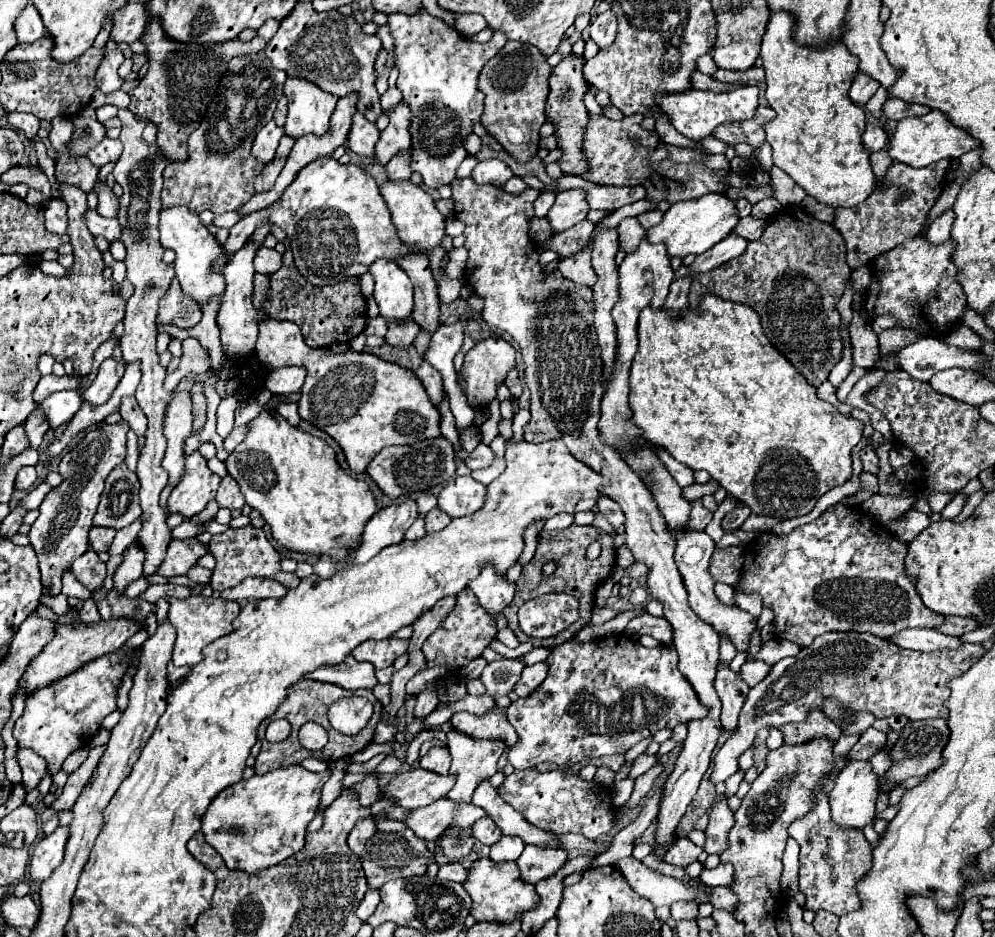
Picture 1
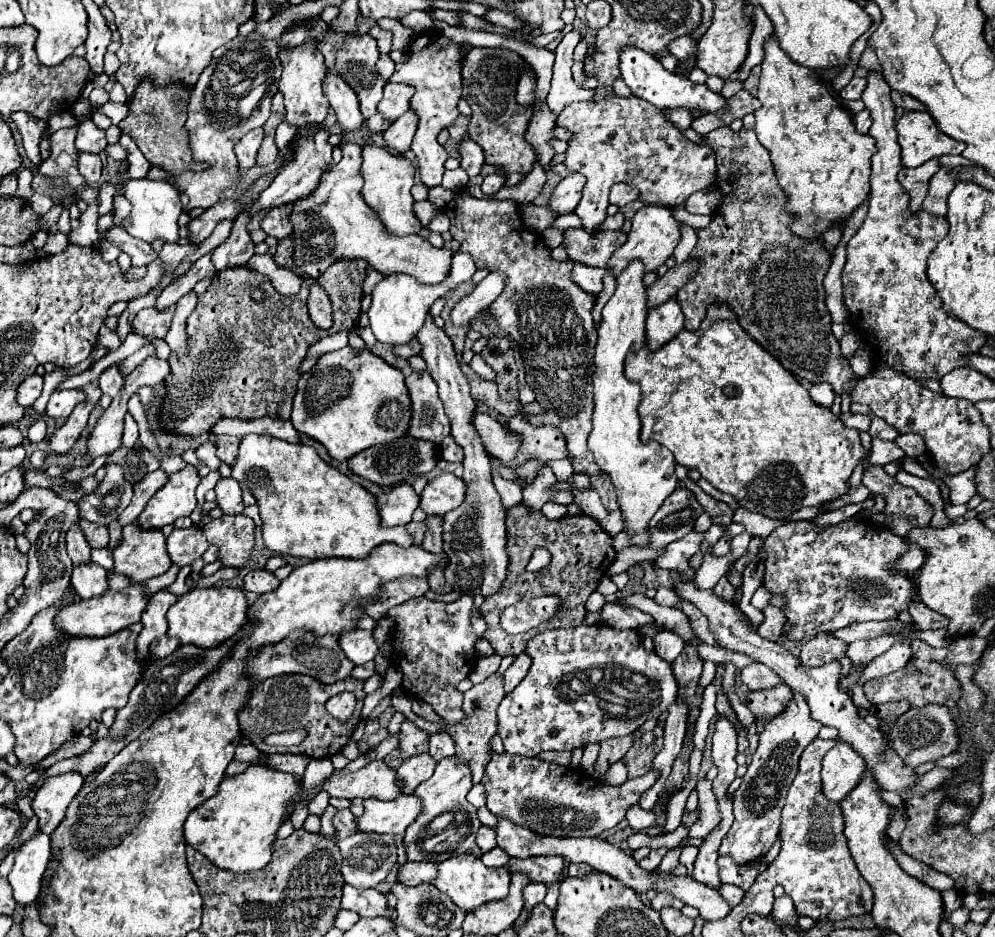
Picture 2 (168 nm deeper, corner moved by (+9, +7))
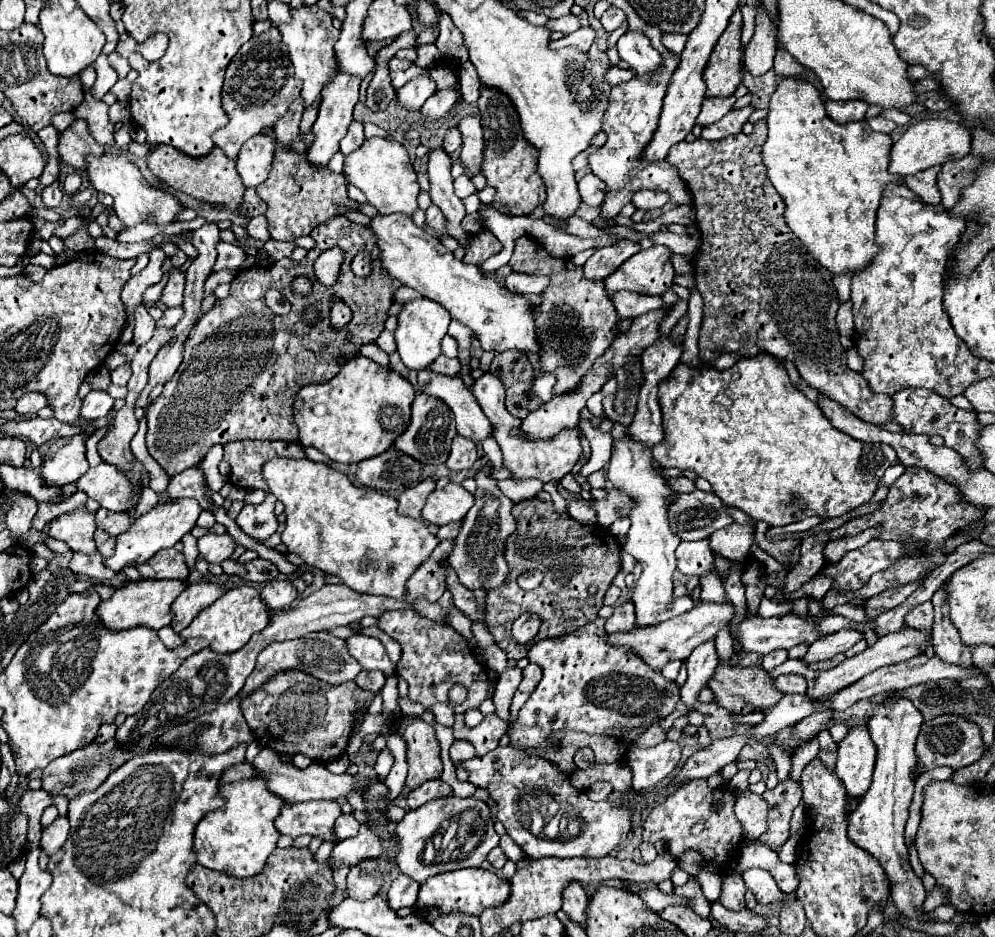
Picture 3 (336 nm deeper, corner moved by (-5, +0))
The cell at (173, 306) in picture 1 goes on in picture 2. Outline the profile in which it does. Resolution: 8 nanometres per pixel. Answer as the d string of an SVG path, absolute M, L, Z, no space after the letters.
M170 306L166 310L154 310L154 308L144 308L136 314L136 318L132 320L136 332L140 336L156 336L156 338L164 338L166 332L170 330L172 318L174 318L176 306Z

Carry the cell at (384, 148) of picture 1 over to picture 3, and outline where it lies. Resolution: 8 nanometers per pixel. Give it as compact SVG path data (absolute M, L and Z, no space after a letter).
M422 73L414 79L410 79L400 91L398 91L398 101L406 109L418 109L424 105L424 101L436 91L436 83L432 81L430 73Z

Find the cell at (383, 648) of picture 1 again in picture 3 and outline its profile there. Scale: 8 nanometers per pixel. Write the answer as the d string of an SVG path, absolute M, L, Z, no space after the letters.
M352 635L346 639L346 647L350 651L350 655L362 665L362 669L370 671L370 669L378 669L384 675L392 675L396 665L388 659L384 645L374 639L374 637L366 637L366 635Z

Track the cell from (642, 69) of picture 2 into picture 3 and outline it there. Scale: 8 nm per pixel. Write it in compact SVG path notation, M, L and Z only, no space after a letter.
M626 31L618 43L620 57L636 71L636 75L650 73L658 67L660 53L652 47L650 39L642 31Z

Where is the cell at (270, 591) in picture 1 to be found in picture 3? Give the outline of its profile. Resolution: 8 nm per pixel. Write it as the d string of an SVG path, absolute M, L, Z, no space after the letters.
M284 579L284 581L270 581L264 585L262 589L262 599L266 601L266 605L272 609L272 611L280 611L280 609L286 609L294 603L296 599L296 587L292 585L292 581Z

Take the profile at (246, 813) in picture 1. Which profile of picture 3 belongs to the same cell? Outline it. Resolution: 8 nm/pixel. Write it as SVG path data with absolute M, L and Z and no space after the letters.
M246 779L246 781L236 781L236 783L230 783L230 785L222 785L220 795L224 797L226 803L216 811L206 813L200 819L200 823L196 825L196 831L194 831L196 863L204 865L206 869L220 871L220 873L226 873L226 875L238 877L238 879L258 875L262 871L262 867L266 865L268 855L276 849L276 841L278 841L280 833L274 829L274 821L276 821L282 805L284 805L284 801L278 795L270 793L262 779Z

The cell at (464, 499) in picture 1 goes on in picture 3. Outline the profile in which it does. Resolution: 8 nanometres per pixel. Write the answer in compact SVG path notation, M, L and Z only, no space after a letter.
M448 483L442 489L434 489L422 509L422 519L434 525L446 525L460 521L474 505L472 493L458 483Z

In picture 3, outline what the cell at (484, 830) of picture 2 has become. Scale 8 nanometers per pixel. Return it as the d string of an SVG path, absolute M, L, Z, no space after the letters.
M496 847L496 849L492 849L492 851L488 853L488 863L490 863L494 869L502 869L506 861L508 861L508 859L506 859L506 855L504 855L504 851L502 851L500 847Z

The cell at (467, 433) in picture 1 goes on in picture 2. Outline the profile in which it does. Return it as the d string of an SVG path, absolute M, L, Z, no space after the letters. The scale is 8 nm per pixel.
M424 370L412 372L406 378L406 386L412 400L412 422L408 428L408 436L442 444L442 440L450 434L450 426L438 396L436 382Z

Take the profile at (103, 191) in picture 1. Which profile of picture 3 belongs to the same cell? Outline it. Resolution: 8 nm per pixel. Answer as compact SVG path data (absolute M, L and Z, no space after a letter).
M76 119L68 129L60 133L58 155L64 163L82 171L82 157L86 157L86 153L98 155L98 153L104 153L104 147L92 139L92 135L88 133L86 121Z

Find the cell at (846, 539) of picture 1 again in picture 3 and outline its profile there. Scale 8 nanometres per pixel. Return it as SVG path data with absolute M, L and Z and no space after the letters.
M872 539L864 547L846 553L838 563L824 565L824 569L818 575L830 575L834 577L834 589L854 591L866 585L866 581L878 573L890 567L890 563L898 561L902 555L902 545L894 541L880 541Z

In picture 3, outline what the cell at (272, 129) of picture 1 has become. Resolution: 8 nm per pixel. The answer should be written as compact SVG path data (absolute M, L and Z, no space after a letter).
M250 137L236 159L236 171L246 187L258 187L268 179L274 159L274 137Z

